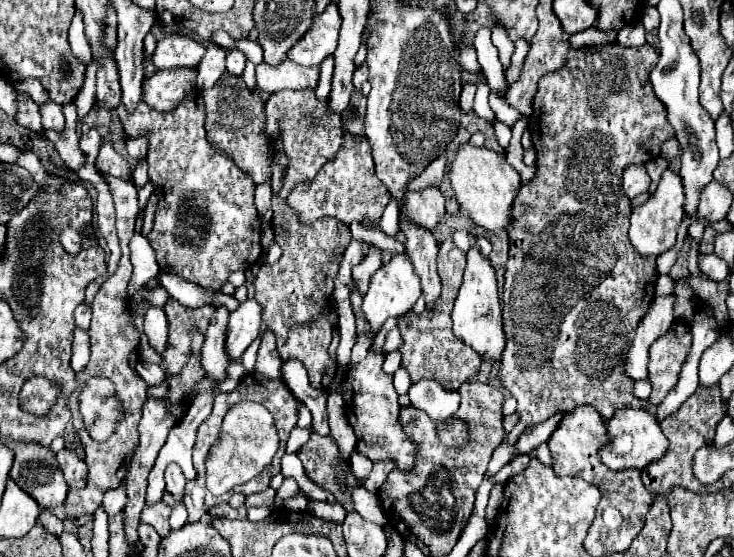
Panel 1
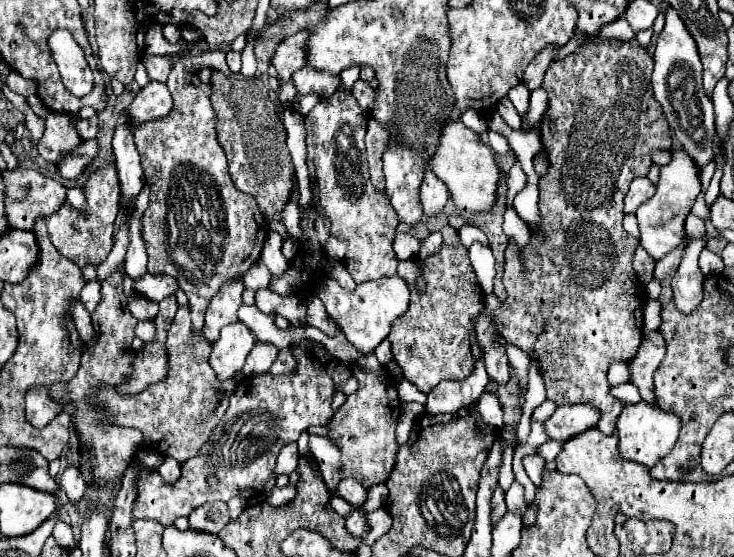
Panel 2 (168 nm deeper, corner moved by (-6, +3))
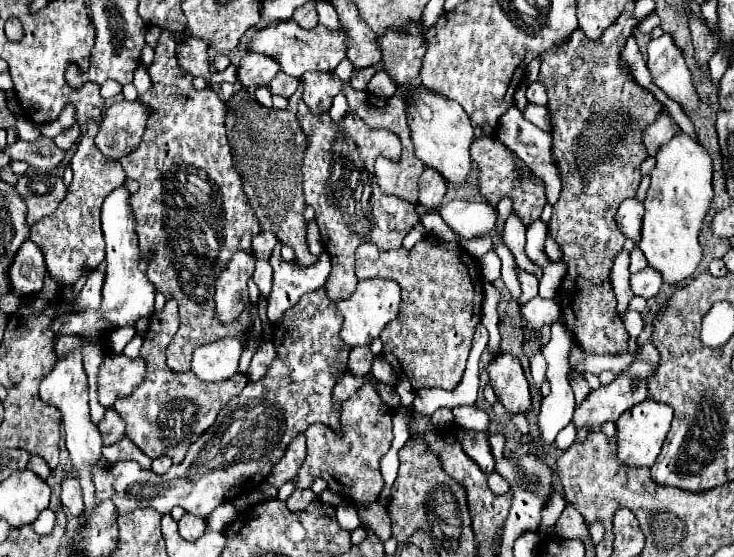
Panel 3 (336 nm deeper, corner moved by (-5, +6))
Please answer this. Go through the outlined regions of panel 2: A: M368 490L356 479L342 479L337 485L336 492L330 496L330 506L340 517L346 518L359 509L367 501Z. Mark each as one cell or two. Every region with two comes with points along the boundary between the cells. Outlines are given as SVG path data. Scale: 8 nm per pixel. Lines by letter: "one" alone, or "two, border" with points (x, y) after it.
A: two, border (331, 495), (340, 496), (354, 508)

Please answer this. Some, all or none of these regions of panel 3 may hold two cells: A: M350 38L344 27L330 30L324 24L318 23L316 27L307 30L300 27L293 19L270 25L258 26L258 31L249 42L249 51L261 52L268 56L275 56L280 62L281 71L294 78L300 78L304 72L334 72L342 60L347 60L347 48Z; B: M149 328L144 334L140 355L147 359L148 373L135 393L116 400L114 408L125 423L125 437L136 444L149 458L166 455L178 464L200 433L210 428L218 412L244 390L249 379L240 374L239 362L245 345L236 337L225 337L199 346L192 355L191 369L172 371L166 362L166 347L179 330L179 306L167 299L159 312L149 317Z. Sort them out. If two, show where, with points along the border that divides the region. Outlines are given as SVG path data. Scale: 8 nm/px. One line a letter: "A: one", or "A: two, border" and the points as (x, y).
A: one
B: two, border (189, 370), (204, 381), (221, 381), (238, 372)

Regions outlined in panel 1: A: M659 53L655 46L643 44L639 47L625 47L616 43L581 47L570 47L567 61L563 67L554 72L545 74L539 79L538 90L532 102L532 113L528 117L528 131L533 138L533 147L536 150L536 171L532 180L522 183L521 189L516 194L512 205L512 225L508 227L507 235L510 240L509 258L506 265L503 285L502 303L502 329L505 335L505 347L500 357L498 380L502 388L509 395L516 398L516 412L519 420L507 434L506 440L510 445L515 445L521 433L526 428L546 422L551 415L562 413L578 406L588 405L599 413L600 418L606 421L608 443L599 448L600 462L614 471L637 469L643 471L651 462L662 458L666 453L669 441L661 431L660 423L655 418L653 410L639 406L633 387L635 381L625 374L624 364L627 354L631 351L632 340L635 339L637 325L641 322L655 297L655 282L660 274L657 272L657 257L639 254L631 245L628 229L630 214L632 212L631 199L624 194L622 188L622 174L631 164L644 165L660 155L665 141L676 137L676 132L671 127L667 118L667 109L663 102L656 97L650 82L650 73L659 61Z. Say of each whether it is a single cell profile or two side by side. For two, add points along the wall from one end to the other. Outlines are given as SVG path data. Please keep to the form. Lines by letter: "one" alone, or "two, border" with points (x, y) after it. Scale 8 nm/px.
A: two, border (638, 406), (631, 405), (619, 408), (606, 421)

